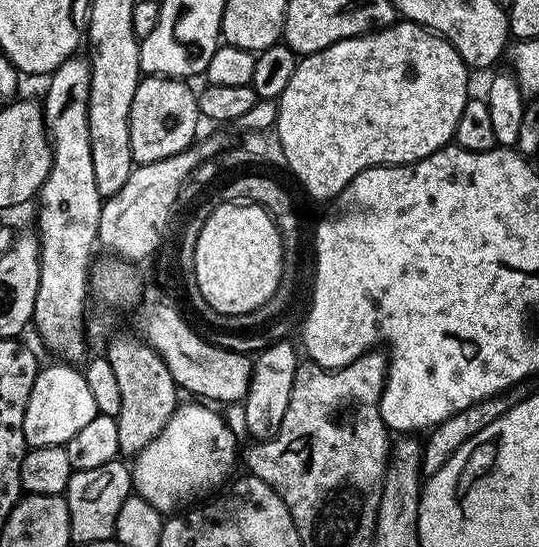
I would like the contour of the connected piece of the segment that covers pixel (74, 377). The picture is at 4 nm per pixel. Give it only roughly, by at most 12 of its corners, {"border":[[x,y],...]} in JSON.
{"border":[[54,361],[24,413],[30,447],[61,447],[98,414],[85,374]]}

